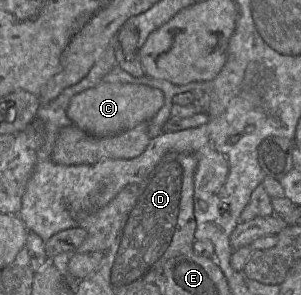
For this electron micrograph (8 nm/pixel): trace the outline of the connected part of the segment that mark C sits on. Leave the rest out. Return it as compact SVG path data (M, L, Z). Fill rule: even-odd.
M99 82L96 86L74 95L67 108L68 118L95 137L106 137L132 129L150 120L163 107L164 93L141 84Z

